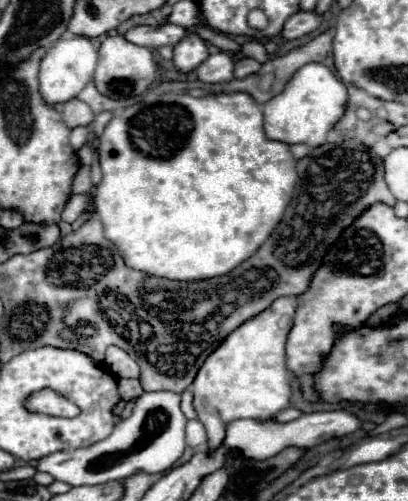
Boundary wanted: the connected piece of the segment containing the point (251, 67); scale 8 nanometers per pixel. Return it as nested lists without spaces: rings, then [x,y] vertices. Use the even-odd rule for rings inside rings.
[[[244,57],[244,59],[238,59],[236,61],[236,77],[238,79],[244,79],[244,77],[248,77],[248,75],[252,75],[252,73],[258,73],[260,71],[260,63],[258,61],[254,61],[254,59],[250,59],[250,57]]]

